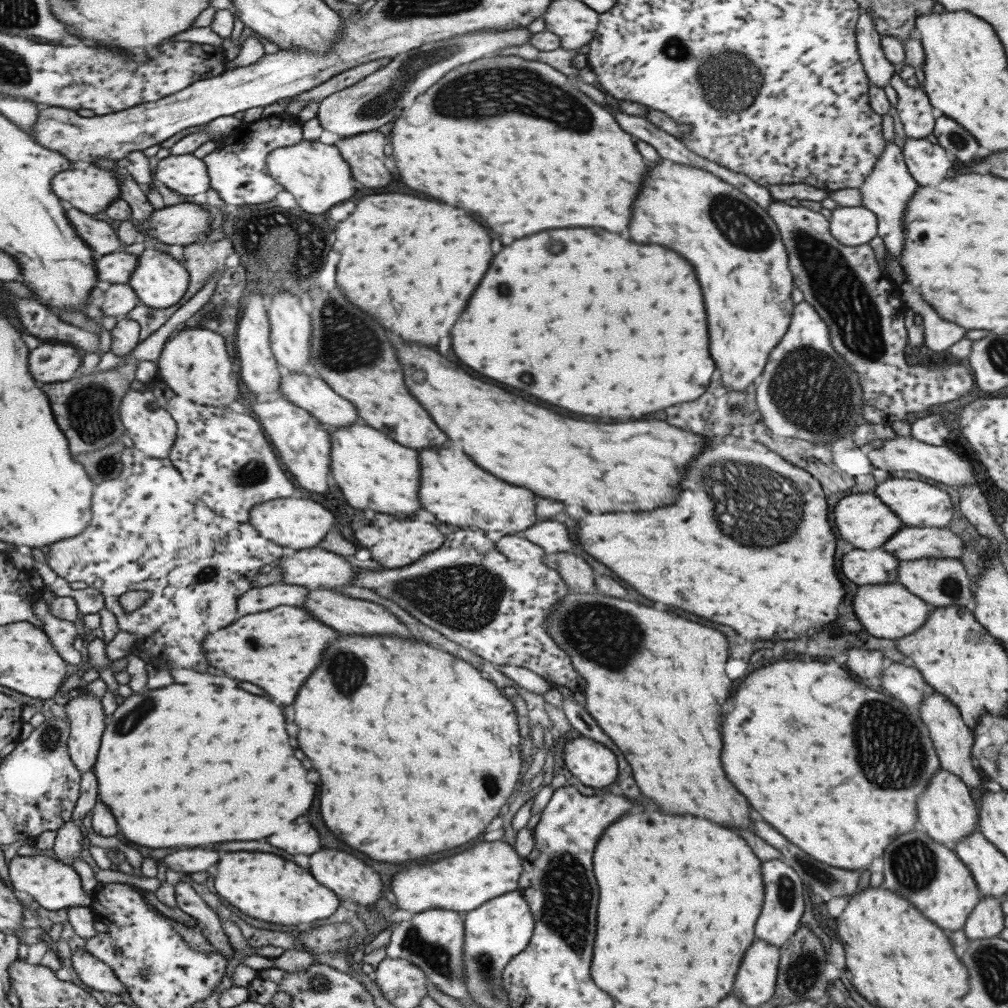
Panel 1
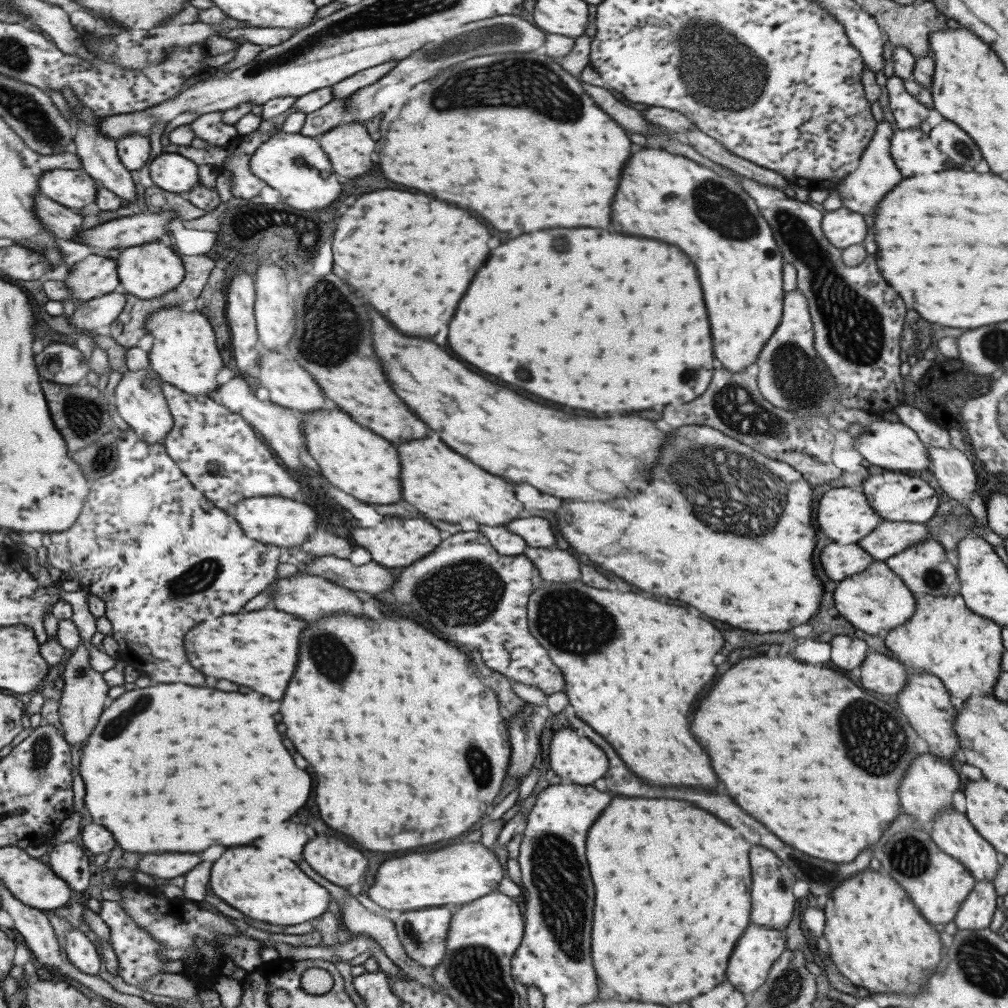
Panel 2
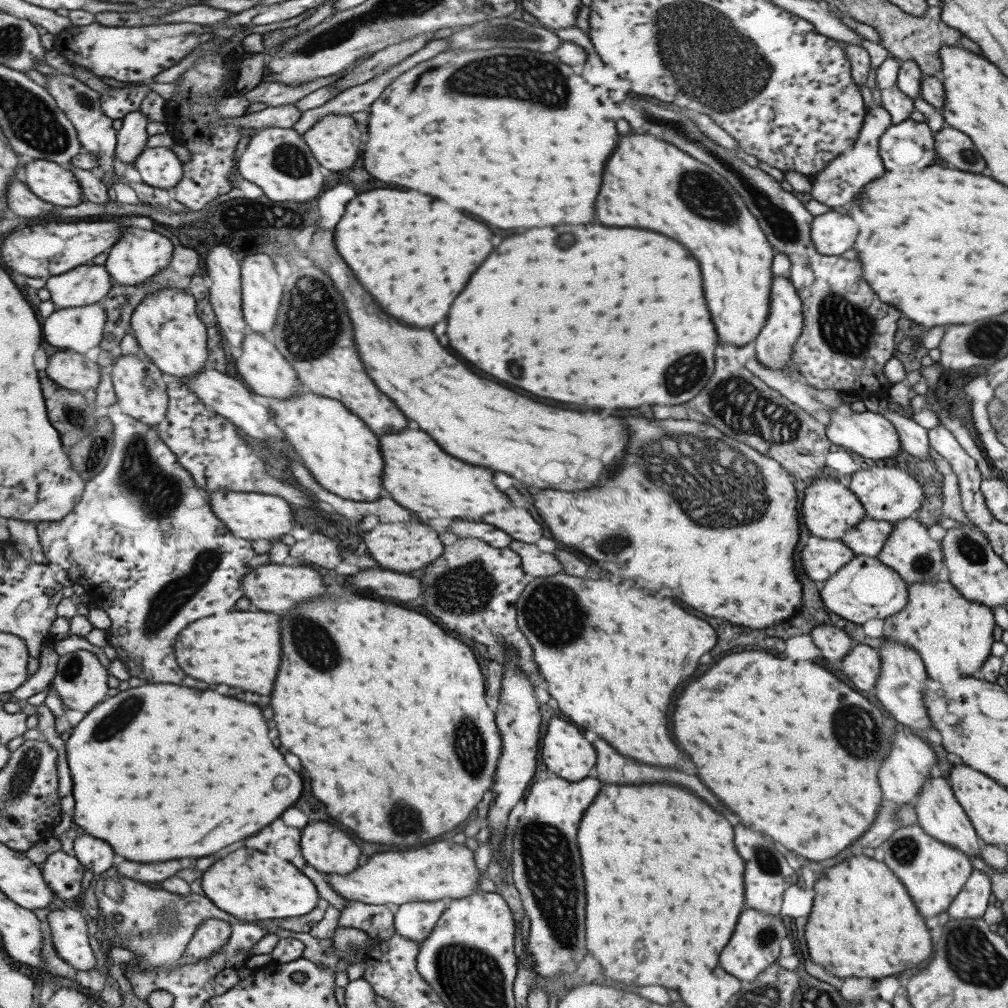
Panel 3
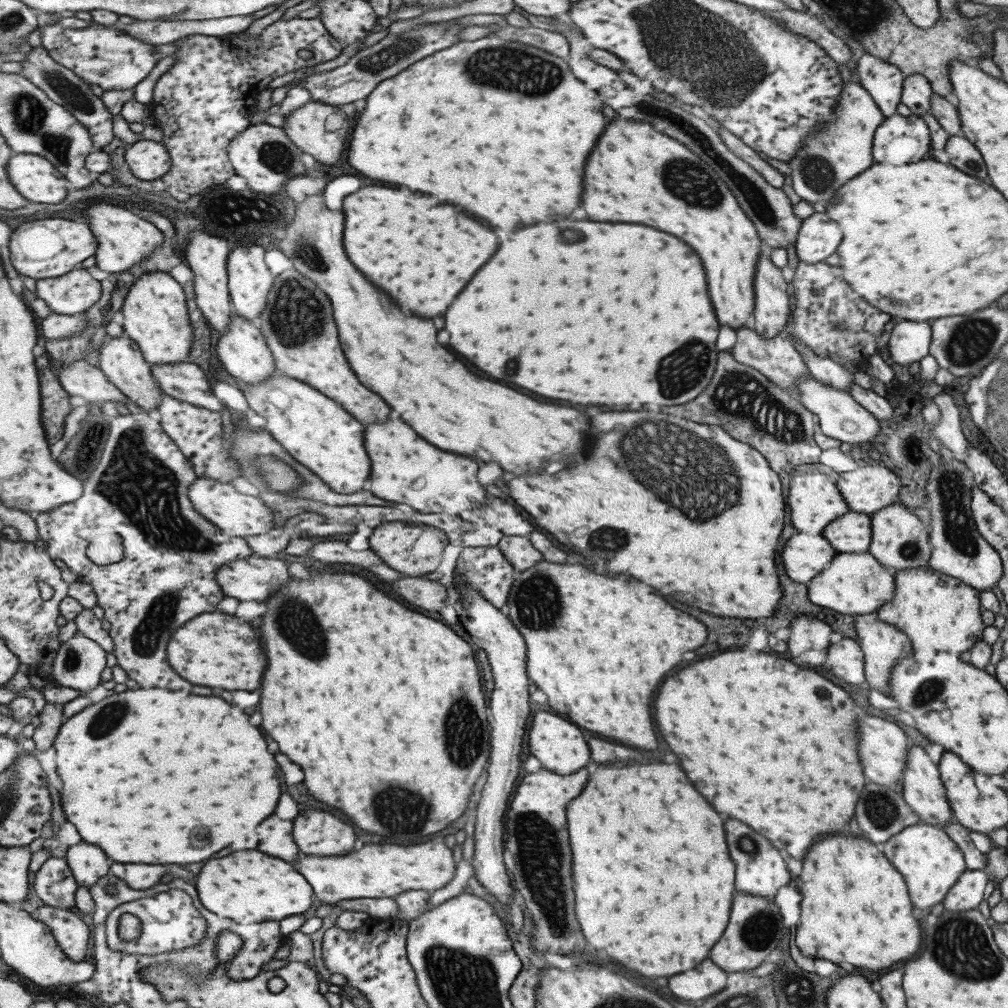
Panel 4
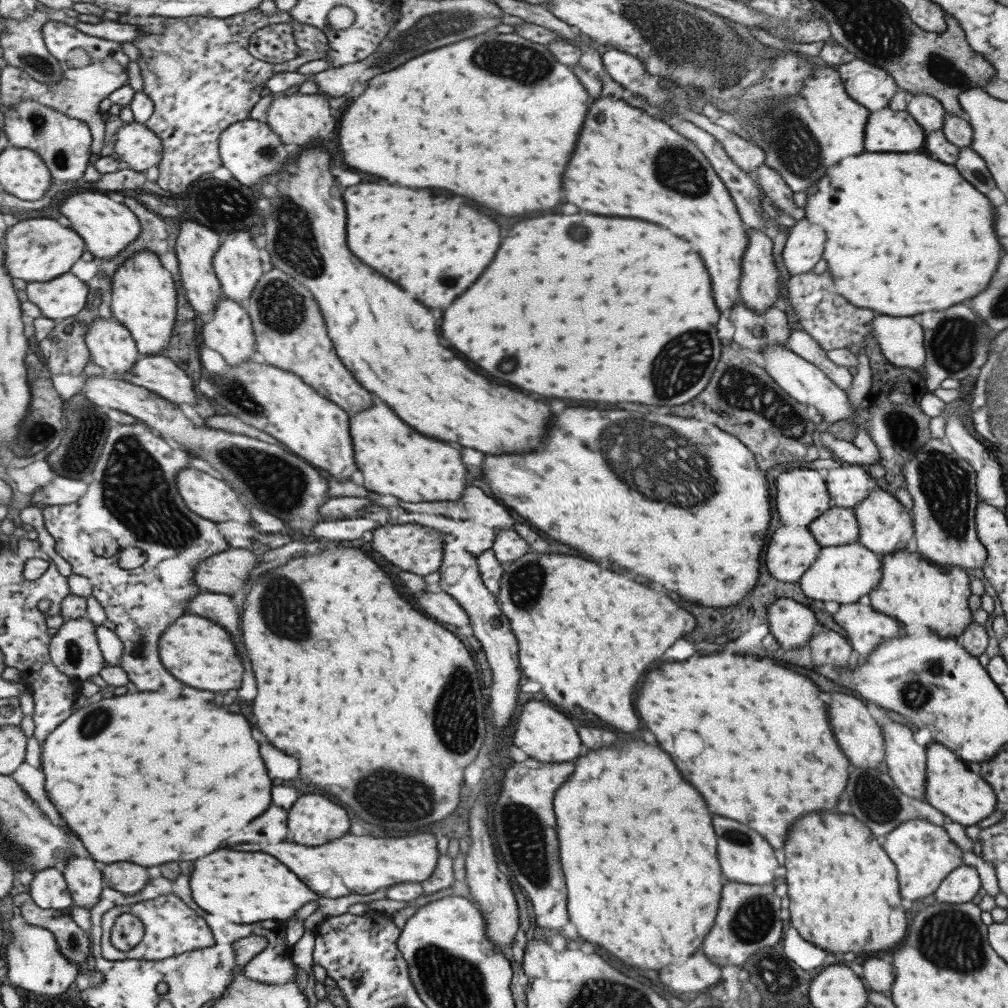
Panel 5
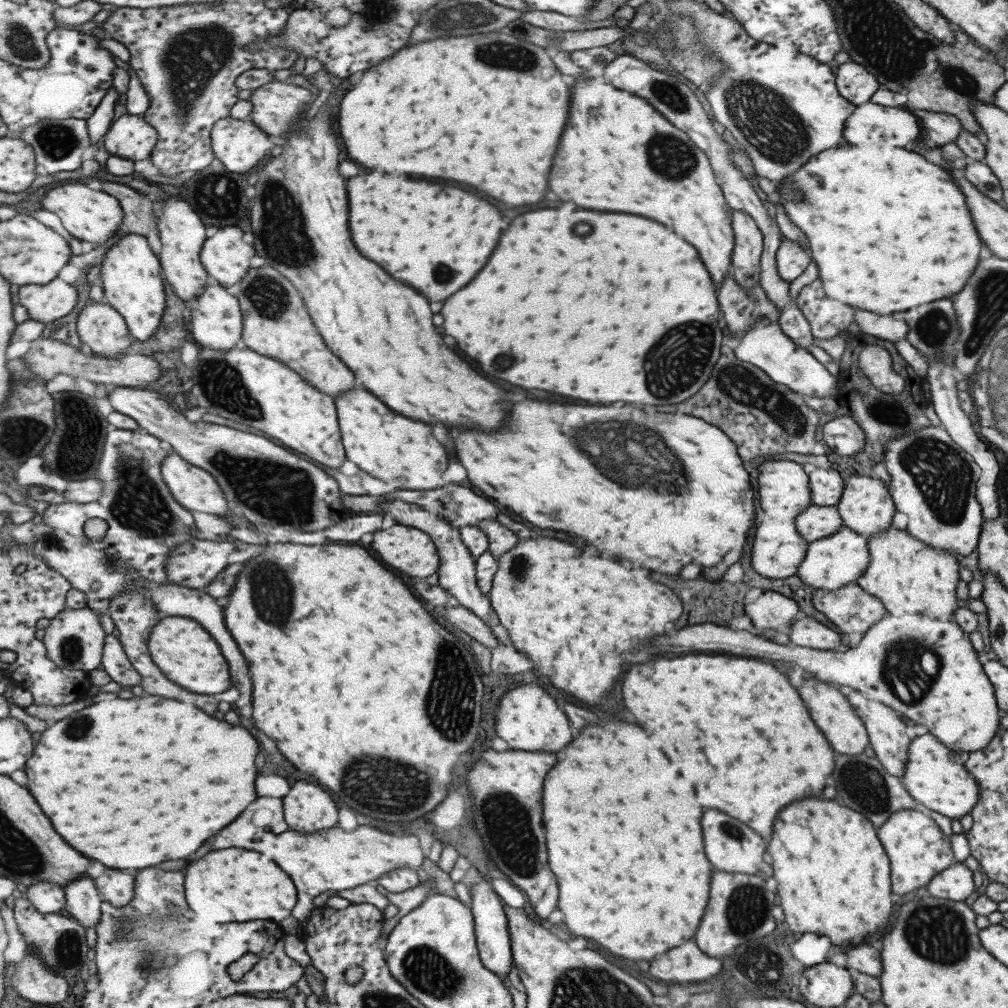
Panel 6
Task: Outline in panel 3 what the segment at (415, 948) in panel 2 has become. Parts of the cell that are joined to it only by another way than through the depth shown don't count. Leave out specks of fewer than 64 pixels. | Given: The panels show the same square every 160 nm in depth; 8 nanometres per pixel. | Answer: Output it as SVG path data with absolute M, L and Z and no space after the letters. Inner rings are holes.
M441 900L399 905L393 915L394 932L415 941L415 944L421 944L443 910L445 905Z

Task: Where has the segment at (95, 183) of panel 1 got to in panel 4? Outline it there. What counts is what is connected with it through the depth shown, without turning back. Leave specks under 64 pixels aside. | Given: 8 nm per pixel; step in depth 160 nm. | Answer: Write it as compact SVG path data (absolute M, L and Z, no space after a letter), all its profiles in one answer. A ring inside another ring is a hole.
M15 154L8 164L8 175L25 198L39 204L59 204L71 186L51 160L38 154Z

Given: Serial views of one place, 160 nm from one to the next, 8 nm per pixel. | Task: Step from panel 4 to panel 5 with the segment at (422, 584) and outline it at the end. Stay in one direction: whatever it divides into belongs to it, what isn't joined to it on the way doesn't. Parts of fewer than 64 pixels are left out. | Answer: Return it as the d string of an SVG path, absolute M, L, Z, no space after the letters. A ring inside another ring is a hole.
M429 587L417 598L419 606L439 622L451 624L451 626L469 626L470 622L466 612L457 605L454 598L437 589Z

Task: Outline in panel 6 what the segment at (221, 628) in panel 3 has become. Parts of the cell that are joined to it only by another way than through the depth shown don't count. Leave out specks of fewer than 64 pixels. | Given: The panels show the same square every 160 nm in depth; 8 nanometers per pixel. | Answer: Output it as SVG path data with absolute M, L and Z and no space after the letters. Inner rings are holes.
M164 616L156 624L149 639L153 660L169 676L169 680L199 694L221 694L231 688L229 662L225 660L219 644L209 636L200 621L184 616Z

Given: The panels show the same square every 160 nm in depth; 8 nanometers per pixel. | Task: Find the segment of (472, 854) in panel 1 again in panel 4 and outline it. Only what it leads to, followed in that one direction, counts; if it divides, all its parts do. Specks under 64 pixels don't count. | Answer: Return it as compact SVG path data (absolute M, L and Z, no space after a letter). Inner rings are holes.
M442 841L423 842L417 846L395 844L365 844L359 850L335 856L301 854L297 868L307 878L316 897L333 905L340 900L356 898L395 898L405 891L422 890L429 893L443 888L454 878L452 850Z

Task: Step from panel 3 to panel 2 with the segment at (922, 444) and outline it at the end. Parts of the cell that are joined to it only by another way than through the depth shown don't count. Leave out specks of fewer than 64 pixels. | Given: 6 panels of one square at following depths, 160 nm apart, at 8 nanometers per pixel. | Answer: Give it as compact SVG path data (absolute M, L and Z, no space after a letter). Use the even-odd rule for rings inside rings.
M924 445L924 449L931 463L930 473L941 490L949 498L966 506L976 484L972 464L952 445L943 448Z

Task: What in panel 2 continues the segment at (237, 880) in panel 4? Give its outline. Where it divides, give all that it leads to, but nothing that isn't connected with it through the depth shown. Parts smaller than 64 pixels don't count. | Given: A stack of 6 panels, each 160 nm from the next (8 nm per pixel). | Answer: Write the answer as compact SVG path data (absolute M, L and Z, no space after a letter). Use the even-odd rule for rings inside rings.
M259 848L227 850L213 866L211 890L233 908L239 908L255 920L295 926L324 915L333 900L329 889L309 878L297 862L281 856L267 856Z

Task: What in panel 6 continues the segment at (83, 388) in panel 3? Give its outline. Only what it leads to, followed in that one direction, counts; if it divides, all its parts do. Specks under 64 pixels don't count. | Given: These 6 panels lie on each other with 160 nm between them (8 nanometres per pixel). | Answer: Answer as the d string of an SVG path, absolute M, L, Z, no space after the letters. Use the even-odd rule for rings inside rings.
M112 386L109 388L109 398L106 400L109 406L137 420L144 432L152 433L153 436L170 443L179 456L184 457L184 460L190 464L213 473L221 488L224 489L224 495L228 497L230 510L235 514L243 514L244 519L255 526L271 525L281 526L281 528L287 526L291 530L297 531L303 528L303 532L313 532L313 530L317 532L317 530L325 530L337 524L347 516L343 514L345 510L339 502L339 492L337 492L337 484L335 484L333 475L299 458L293 450L289 452L263 436L243 432L237 428L219 426L219 424L211 424L203 420L196 423L189 422L185 418L184 411L175 404L171 404L171 400L161 396L159 392L152 392L150 389L141 387Z

